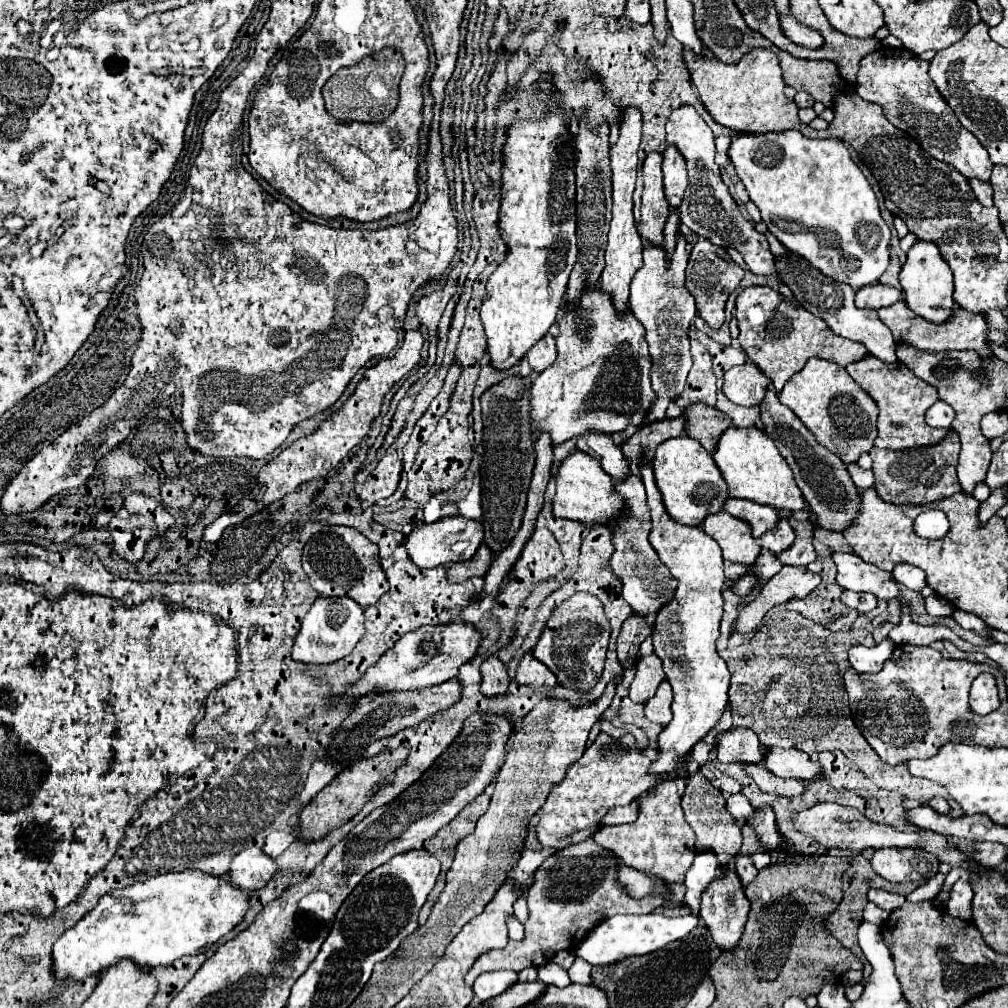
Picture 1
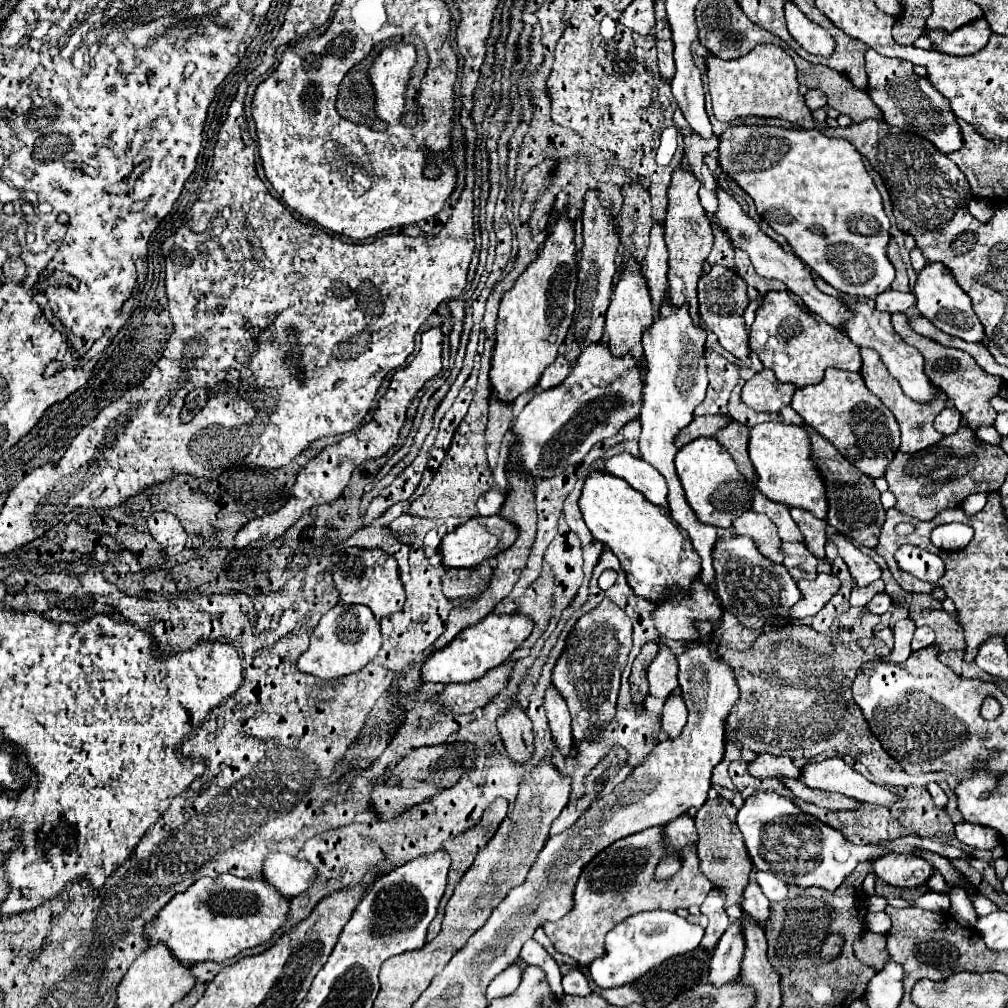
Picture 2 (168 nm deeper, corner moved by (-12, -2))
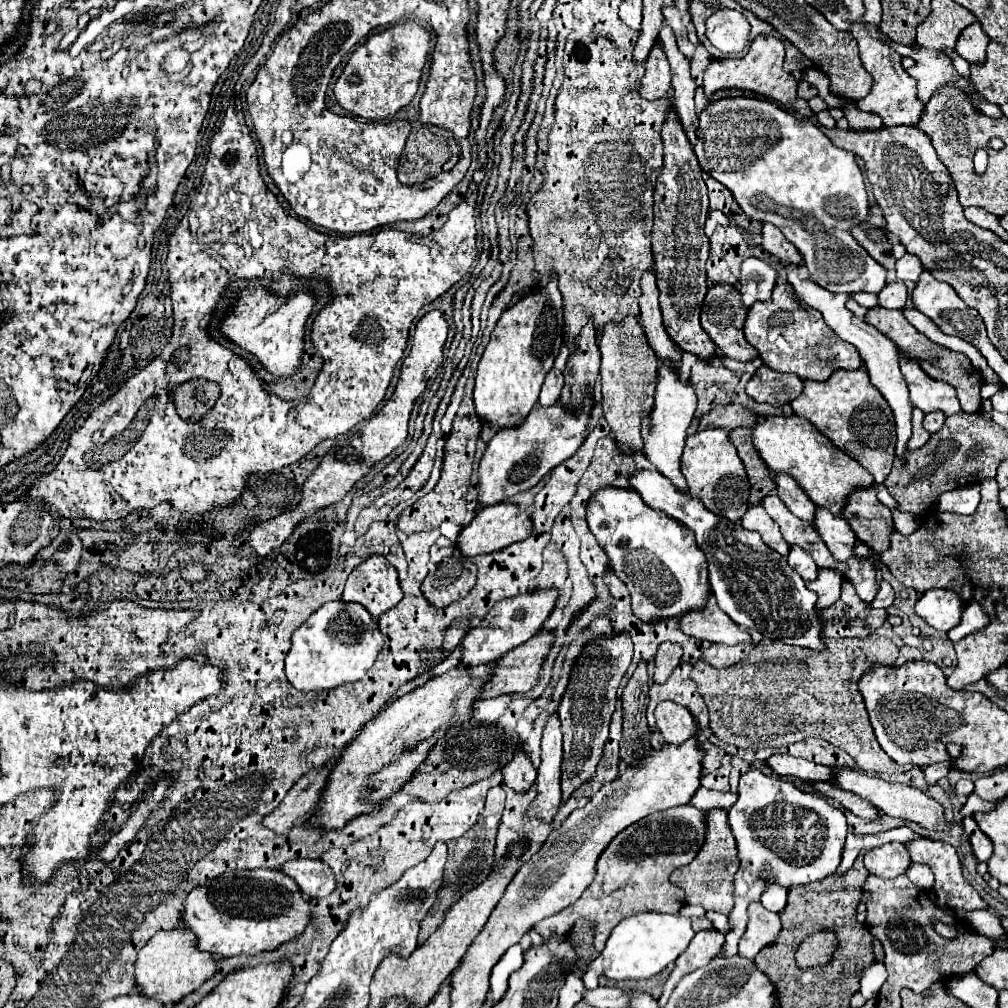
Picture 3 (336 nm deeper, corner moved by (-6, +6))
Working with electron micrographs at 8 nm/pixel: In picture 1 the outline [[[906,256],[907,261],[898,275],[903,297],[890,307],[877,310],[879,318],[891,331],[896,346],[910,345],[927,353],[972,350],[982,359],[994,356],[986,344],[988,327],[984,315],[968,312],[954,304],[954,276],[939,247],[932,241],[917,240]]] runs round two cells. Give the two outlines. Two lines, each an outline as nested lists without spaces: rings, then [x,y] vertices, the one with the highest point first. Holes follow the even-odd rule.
[[[917,240],[906,253],[907,261],[901,266],[898,275],[903,298],[912,313],[923,317],[923,320],[942,324],[954,310],[954,276],[947,261],[932,241]]]
[[[902,297],[900,301],[897,301],[894,305],[877,310],[877,315],[879,315],[881,321],[883,321],[883,323],[887,325],[887,328],[889,328],[889,331],[891,331],[896,346],[910,345],[912,348],[918,349],[918,351],[927,353],[972,350],[972,352],[979,353],[982,359],[994,356],[986,344],[988,327],[984,315],[968,312],[963,309],[963,307],[955,305],[949,318],[942,324],[936,324],[923,320],[923,317],[912,313]]]

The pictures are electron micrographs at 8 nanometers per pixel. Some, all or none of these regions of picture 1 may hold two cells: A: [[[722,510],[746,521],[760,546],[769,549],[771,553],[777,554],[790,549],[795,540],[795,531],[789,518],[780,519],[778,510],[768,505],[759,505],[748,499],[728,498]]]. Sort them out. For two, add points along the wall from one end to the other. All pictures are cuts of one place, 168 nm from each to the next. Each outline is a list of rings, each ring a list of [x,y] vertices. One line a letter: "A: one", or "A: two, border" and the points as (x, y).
A: two, border (779, 518), (777, 523), (769, 528), (759, 540)

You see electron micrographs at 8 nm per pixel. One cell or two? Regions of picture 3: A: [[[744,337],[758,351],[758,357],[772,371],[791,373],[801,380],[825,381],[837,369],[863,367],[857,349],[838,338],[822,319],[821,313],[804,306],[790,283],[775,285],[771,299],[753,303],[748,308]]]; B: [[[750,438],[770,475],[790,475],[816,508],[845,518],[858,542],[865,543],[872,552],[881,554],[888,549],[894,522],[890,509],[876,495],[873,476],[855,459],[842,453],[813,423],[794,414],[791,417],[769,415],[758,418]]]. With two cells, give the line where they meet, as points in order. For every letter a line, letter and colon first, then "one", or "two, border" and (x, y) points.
A: one
B: two, border (874, 484), (855, 486), (845, 496), (844, 502), (840, 507), (840, 515)

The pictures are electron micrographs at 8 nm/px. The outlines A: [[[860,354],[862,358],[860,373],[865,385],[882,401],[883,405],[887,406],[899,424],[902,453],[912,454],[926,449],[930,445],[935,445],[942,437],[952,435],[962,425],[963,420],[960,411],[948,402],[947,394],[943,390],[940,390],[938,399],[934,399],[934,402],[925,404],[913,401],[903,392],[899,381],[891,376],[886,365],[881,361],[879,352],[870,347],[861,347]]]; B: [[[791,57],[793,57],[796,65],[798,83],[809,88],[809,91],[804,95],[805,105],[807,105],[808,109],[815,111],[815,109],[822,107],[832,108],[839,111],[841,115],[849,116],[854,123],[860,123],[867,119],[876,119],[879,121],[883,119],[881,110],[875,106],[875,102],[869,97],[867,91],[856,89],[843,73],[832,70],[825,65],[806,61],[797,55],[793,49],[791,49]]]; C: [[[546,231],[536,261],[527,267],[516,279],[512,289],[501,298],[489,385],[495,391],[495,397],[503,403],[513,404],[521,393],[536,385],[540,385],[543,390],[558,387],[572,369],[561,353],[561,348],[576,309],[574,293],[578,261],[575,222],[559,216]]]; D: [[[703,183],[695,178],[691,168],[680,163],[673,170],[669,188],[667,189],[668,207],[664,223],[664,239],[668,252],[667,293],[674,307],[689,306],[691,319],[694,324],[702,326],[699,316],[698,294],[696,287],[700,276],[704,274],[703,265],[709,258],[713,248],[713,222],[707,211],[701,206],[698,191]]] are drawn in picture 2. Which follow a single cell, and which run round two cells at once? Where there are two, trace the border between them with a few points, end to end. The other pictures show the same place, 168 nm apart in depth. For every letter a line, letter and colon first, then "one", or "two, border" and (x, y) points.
A: two, border (947, 401), (933, 420), (933, 427), (943, 436)
B: two, border (809, 89), (818, 88), (826, 97), (827, 106)
C: two, border (560, 352), (542, 372), (538, 384)
D: one

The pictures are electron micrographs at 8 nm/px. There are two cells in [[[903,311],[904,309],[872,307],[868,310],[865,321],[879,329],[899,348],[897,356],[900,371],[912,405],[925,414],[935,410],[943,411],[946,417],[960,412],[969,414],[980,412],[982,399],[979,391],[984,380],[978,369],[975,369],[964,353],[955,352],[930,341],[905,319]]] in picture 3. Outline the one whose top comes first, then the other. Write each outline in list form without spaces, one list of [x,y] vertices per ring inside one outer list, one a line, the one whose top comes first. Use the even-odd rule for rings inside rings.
[[[879,306],[872,307],[868,310],[865,321],[869,325],[879,329],[900,350],[904,350],[908,356],[916,360],[926,375],[954,387],[954,391],[960,401],[962,412],[969,414],[980,412],[982,399],[979,391],[984,380],[978,369],[975,369],[964,353],[955,352],[952,349],[947,349],[947,347],[930,341],[929,338],[925,337],[914,325],[905,319],[906,317],[903,315],[903,311],[904,309],[885,309]]]
[[[899,349],[897,356],[914,407],[921,409],[925,414],[940,410],[946,417],[962,412],[954,387],[926,375],[919,363],[904,350]]]

